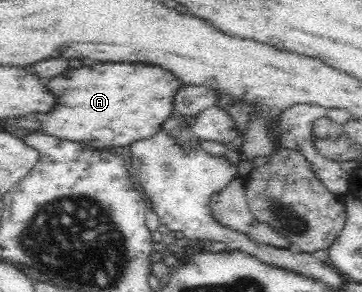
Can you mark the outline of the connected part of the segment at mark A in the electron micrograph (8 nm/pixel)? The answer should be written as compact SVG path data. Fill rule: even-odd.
M98 62L50 78L46 88L58 100L56 110L50 110L48 114L37 113L36 119L41 132L62 140L84 142L88 146L91 142L91 147L99 149L126 146L150 138L162 128L165 120L174 114L172 98L180 85L178 78L172 78L172 74L160 66Z

